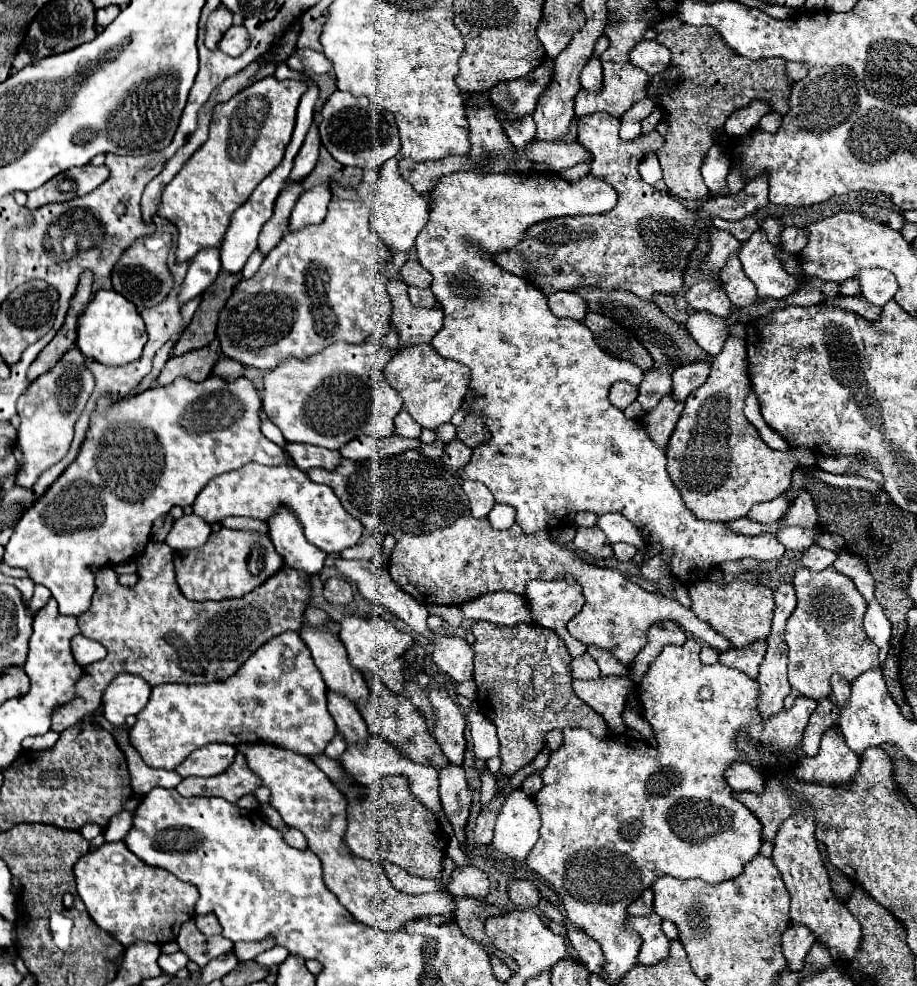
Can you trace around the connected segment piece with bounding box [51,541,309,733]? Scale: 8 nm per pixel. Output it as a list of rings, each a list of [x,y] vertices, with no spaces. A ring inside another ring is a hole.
[[[149,541],[139,555],[137,575],[139,581],[133,587],[123,587],[117,583],[117,573],[111,567],[95,573],[91,607],[77,617],[77,623],[85,637],[99,641],[107,649],[107,657],[85,667],[77,683],[77,697],[55,709],[51,717],[53,731],[61,733],[99,709],[103,689],[123,671],[143,677],[153,687],[161,683],[223,681],[235,675],[233,671],[271,637],[289,629],[299,631],[301,611],[309,607],[309,575],[293,571],[289,565],[283,565],[277,575],[253,589],[251,595],[199,603],[181,595],[173,571],[173,551],[167,545]],[[209,653],[233,653],[237,657],[223,659],[223,655]]]

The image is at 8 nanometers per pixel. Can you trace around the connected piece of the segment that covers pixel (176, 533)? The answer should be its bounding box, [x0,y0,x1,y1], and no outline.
[165,515,211,551]

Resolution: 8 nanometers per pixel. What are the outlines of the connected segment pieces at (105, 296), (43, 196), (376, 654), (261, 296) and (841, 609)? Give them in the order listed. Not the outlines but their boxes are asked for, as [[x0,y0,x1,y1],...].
[[75,291,147,365],[26,165,109,209],[339,617,415,693],[217,197,393,371],[785,567,879,701]]

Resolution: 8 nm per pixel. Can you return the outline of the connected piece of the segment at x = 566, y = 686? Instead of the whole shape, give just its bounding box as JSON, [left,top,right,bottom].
[473,621,607,775]

